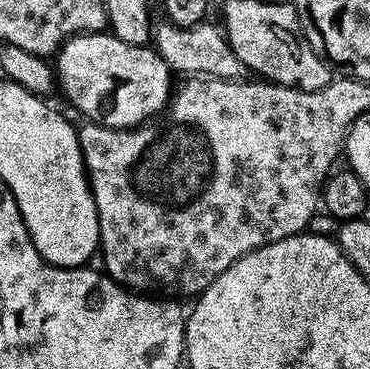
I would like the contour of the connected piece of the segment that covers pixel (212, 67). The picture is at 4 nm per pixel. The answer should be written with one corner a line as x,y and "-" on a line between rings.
161,20
161,23
158,21
152,31
152,49
156,50
157,55
169,65
170,71
178,75
185,74
181,76
244,79
247,74
245,65
232,51
224,29
217,24
212,26
211,22
206,20
194,26
177,26
168,20

